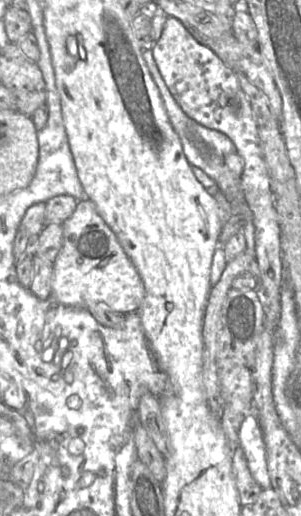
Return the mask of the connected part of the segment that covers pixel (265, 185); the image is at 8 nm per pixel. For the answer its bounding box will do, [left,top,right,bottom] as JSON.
[152,16,283,346]

